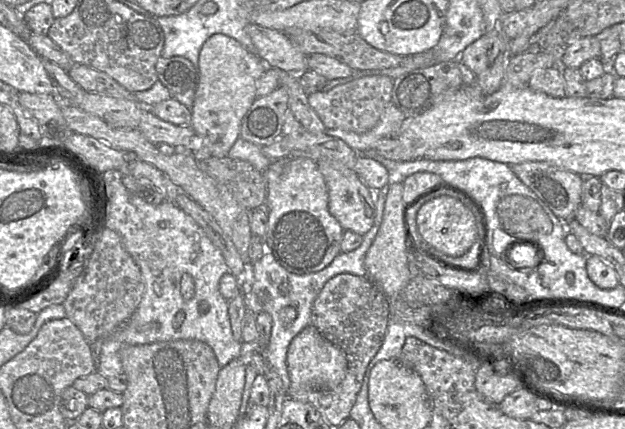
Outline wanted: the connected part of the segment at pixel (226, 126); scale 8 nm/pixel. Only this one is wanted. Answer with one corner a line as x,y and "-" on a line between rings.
214,34
203,44
198,62
198,84
191,108
191,126
207,140
212,157
227,157
240,137
242,119
257,98
256,85
268,67
235,39

